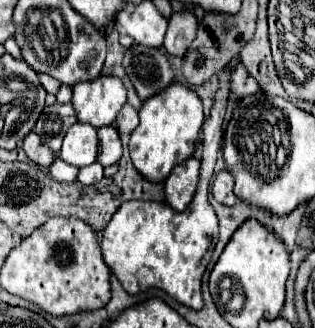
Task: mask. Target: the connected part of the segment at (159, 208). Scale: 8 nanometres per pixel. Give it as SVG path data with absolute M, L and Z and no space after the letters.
M226 66L218 74L218 90L214 94L214 102L208 118L202 126L202 176L198 184L198 192L192 204L184 212L174 212L168 204L160 202L140 202L130 200L118 208L102 236L102 258L120 280L122 288L128 294L146 292L150 288L164 290L176 302L198 310L202 308L202 274L210 262L210 248L218 240L218 218L206 198L208 182L212 178L212 170L216 164L216 154L220 150L222 140L222 120L226 114L226 102L230 98L230 66Z

